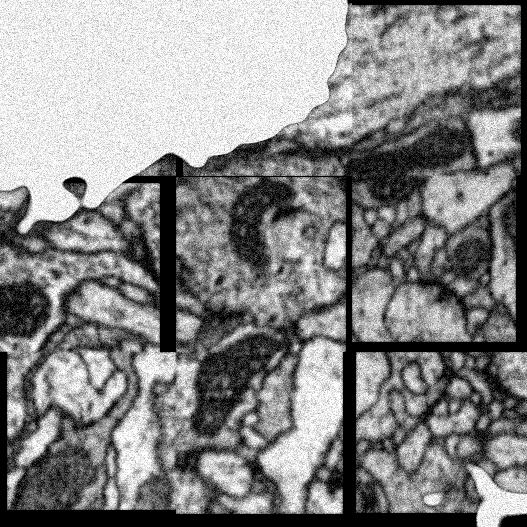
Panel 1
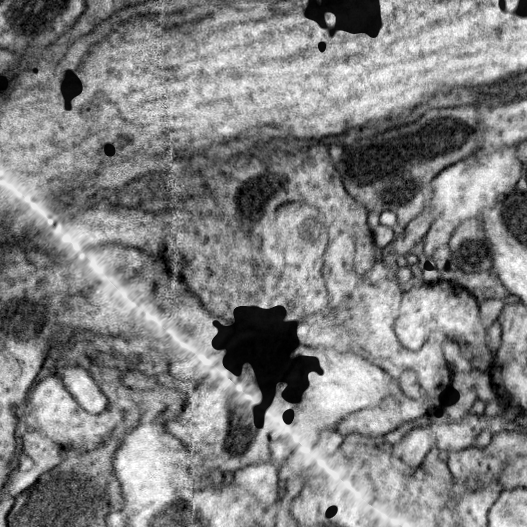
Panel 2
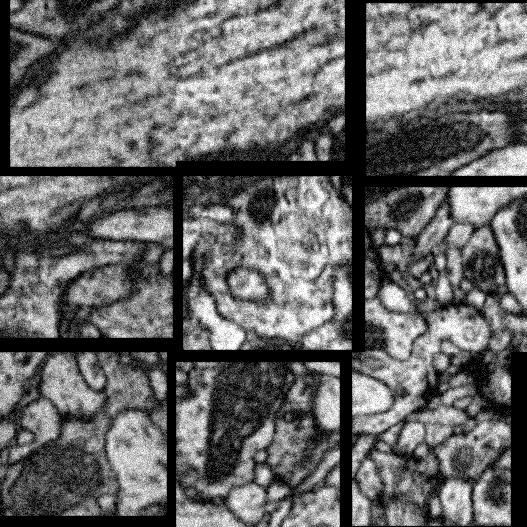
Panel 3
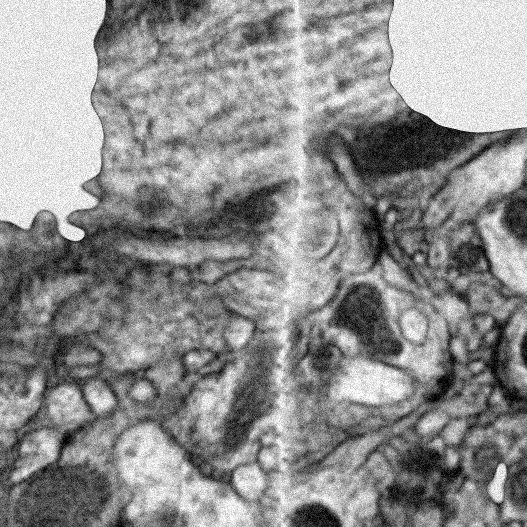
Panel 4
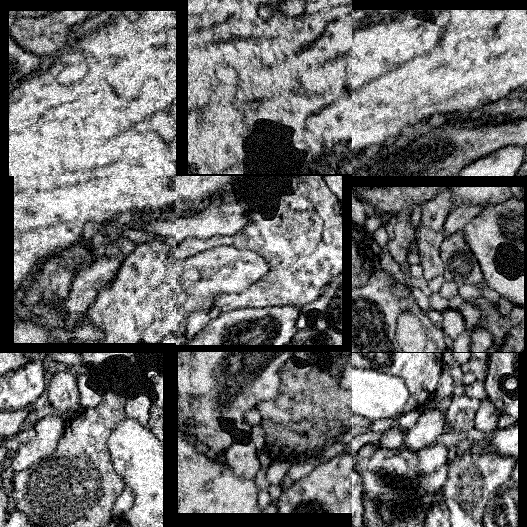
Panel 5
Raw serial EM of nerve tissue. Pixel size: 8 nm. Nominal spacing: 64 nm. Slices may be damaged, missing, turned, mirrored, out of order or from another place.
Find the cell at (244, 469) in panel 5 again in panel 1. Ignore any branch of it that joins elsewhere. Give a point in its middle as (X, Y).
(227, 470)

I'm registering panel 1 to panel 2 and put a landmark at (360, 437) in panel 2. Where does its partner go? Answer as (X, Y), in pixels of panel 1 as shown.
(371, 442)

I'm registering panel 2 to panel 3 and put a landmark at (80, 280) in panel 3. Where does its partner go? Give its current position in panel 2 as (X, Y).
(67, 298)

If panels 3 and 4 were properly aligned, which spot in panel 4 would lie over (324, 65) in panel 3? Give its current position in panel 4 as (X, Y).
(314, 80)

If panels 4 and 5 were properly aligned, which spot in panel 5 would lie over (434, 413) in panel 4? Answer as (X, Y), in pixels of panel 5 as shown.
(421, 428)

